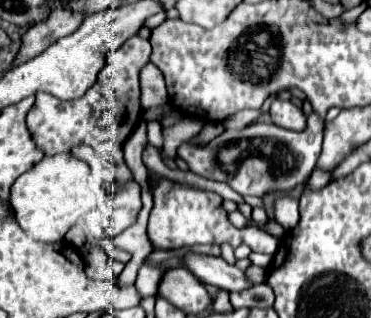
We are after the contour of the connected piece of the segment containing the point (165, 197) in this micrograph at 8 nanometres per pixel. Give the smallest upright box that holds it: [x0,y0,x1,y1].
[149,175,279,255]

